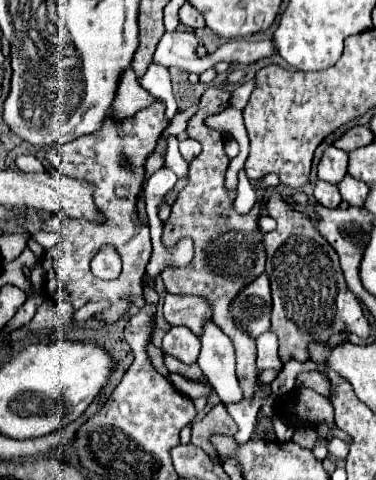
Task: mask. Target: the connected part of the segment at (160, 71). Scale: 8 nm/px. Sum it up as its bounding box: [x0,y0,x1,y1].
[139,64,177,122]

